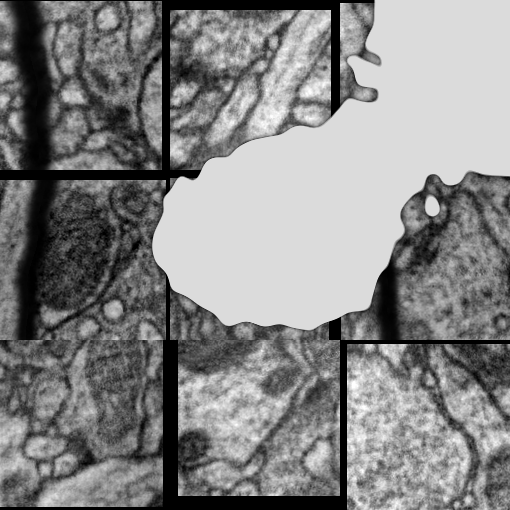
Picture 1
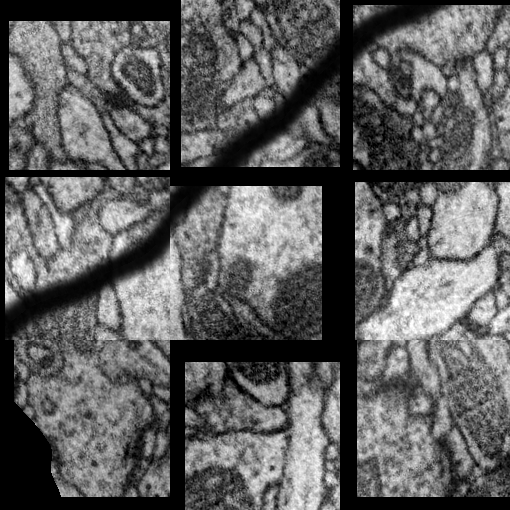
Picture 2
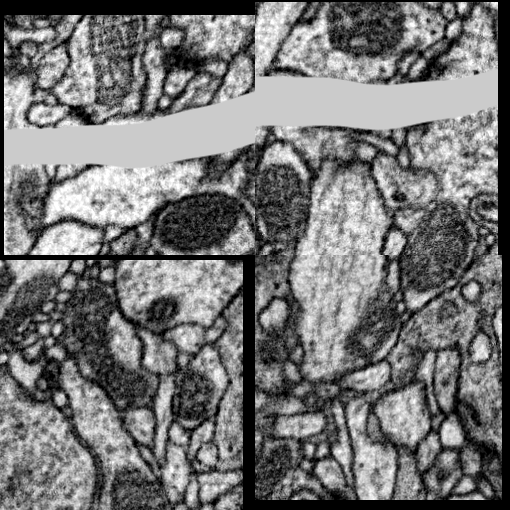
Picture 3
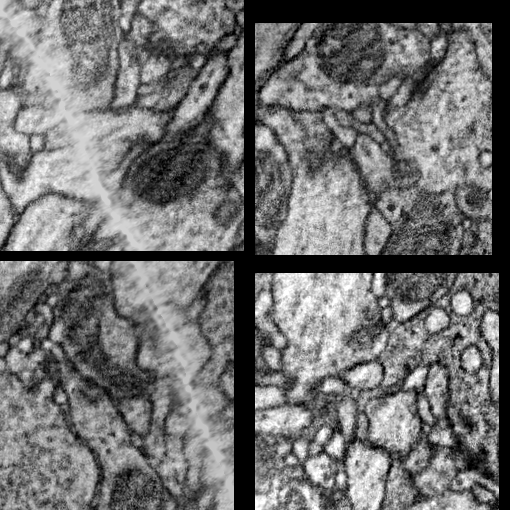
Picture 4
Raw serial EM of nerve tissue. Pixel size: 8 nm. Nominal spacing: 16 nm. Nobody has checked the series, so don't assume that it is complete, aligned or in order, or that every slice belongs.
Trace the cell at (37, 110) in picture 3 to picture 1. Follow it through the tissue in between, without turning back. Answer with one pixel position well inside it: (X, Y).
(38, 447)

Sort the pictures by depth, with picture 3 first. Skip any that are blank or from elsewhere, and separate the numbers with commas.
3, 2, 1, 4

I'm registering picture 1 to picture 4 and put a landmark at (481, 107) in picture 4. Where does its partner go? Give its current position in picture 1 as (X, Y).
(493, 271)

